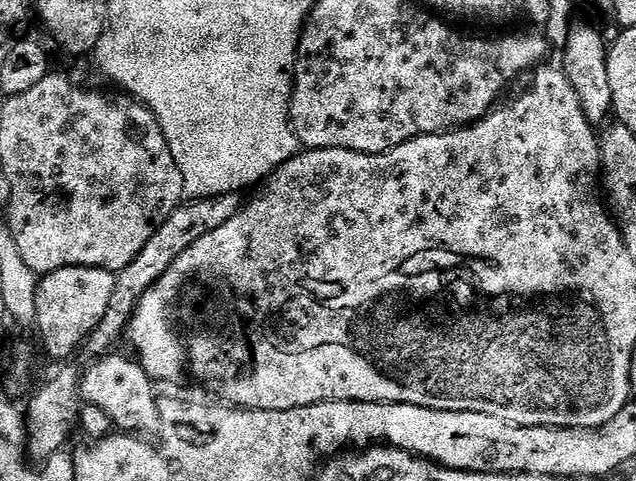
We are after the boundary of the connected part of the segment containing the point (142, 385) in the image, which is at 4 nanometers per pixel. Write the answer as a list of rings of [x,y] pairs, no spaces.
[[[110,352],[103,358],[96,359],[90,370],[86,369],[81,376],[80,397],[86,403],[103,408],[110,423],[121,432],[145,432],[158,425],[161,420],[159,394],[153,391],[154,379],[132,357],[124,358],[118,352]]]

